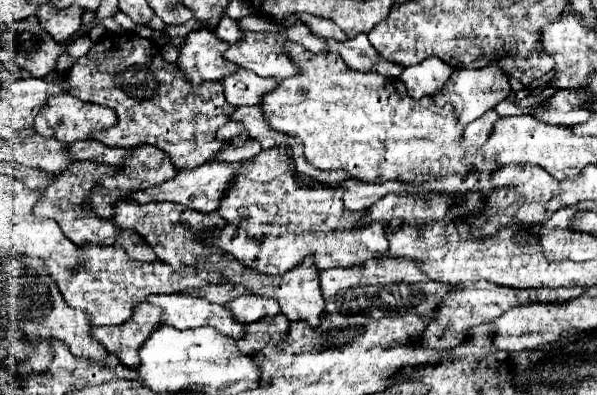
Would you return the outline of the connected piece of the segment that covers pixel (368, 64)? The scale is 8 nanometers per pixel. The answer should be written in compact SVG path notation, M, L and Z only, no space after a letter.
M366 33L356 35L354 39L348 39L344 43L334 39L324 39L324 43L328 53L336 53L338 57L342 57L342 61L354 71L370 71L386 77L398 77L398 71L402 69L400 65L378 57Z

